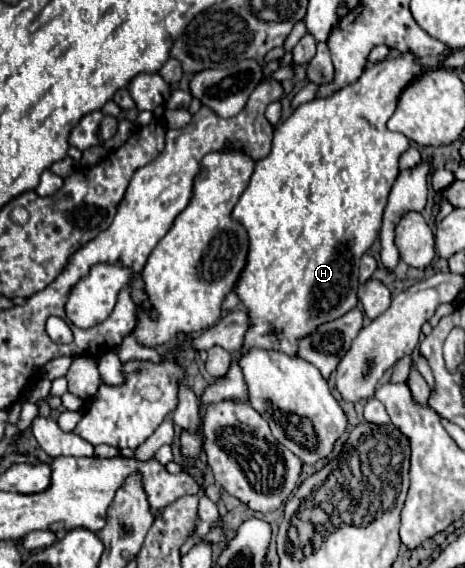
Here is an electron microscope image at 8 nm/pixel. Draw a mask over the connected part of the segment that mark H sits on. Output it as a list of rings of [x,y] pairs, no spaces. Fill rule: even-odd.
[[[406,52],[402,56],[396,56],[396,58],[376,62],[376,64],[372,64],[372,66],[368,66],[364,70],[364,74],[362,74],[362,78],[358,82],[334,92],[328,98],[316,98],[312,102],[306,102],[306,104],[298,106],[292,112],[292,116],[274,130],[274,140],[272,140],[270,154],[264,160],[256,162],[250,184],[248,184],[248,188],[244,190],[244,194],[240,196],[238,204],[232,210],[232,218],[236,222],[244,224],[244,228],[248,230],[248,260],[246,260],[246,266],[242,268],[242,272],[240,272],[240,276],[238,276],[236,284],[234,284],[236,296],[240,298],[240,302],[248,310],[248,332],[244,336],[244,344],[240,348],[240,354],[248,352],[250,348],[264,348],[264,350],[272,348],[272,350],[280,350],[280,352],[284,352],[288,356],[298,356],[298,340],[300,338],[310,336],[320,324],[344,316],[348,310],[352,310],[358,304],[358,298],[356,298],[358,262],[360,262],[362,254],[378,238],[378,232],[380,232],[380,226],[382,226],[382,214],[384,214],[384,208],[386,208],[386,200],[388,200],[390,188],[392,188],[392,184],[394,184],[394,180],[398,176],[398,158],[408,148],[408,138],[404,134],[390,132],[386,128],[386,120],[396,110],[396,102],[398,102],[400,92],[420,72],[422,72],[422,64],[416,62],[416,58],[410,52]]]

